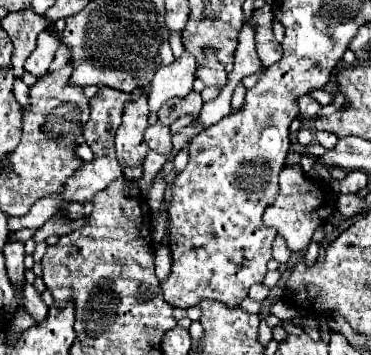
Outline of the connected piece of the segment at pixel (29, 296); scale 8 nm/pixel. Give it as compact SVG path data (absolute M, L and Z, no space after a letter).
M28 283L24 287L24 309L32 315L32 319L36 323L44 321L44 317L48 317L48 307L40 299L40 293L34 289L34 285L28 285Z

